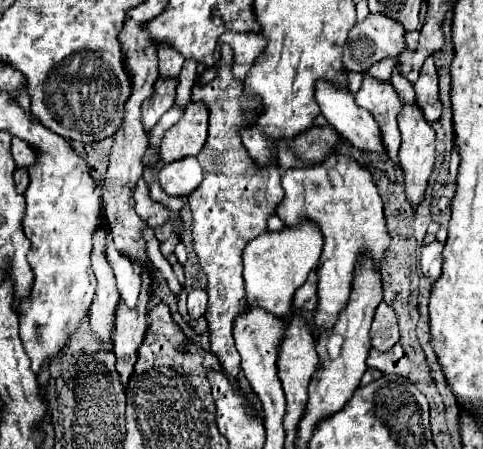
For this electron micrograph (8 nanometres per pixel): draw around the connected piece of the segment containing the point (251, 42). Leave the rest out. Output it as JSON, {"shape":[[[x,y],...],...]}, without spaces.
{"shape":[[[224,32],[218,44],[224,42],[234,48],[234,76],[244,80],[248,68],[252,68],[254,60],[264,52],[266,38],[252,32]]]}

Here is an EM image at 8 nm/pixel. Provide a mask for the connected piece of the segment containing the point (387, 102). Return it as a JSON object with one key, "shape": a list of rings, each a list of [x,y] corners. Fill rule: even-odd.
{"shape":[[[364,74],[362,88],[356,94],[356,104],[374,116],[374,120],[380,126],[380,138],[388,158],[394,162],[394,166],[400,166],[398,160],[400,132],[398,132],[396,114],[402,110],[402,102],[394,86],[390,82],[370,80],[370,76]]]}

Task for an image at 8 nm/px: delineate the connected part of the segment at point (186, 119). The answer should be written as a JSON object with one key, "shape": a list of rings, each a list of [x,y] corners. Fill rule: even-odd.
{"shape":[[[190,102],[184,116],[166,130],[160,144],[160,158],[164,164],[196,156],[208,138],[208,110],[200,102]]]}

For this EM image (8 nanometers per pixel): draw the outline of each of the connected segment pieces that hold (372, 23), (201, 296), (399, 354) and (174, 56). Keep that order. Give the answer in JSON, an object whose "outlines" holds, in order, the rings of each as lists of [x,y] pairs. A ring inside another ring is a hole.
{"outlines":[[[[370,14],[350,30],[342,64],[352,72],[364,74],[374,62],[396,58],[402,50],[406,50],[402,24],[382,14]]],[[[194,290],[188,294],[188,314],[198,320],[206,314],[206,308],[208,308],[208,296],[204,290]]],[[[396,344],[390,352],[370,350],[368,366],[380,370],[382,374],[398,374],[398,376],[404,376],[404,378],[408,378],[408,372],[410,372],[408,358],[406,358],[404,348],[400,344]]],[[[170,44],[158,46],[158,58],[160,58],[160,74],[162,76],[178,76],[180,74],[184,56],[180,52],[174,52],[174,48],[170,48]]]]}

